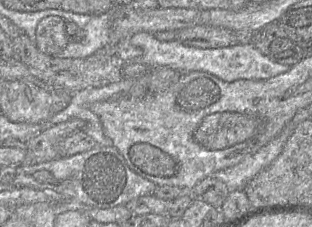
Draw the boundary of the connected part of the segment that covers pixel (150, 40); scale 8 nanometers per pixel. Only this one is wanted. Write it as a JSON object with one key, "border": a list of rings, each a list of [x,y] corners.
{"border":[[[140,32],[130,38],[130,43],[140,49],[142,61],[149,69],[168,66],[181,72],[203,71],[226,82],[240,79],[267,80],[287,72],[292,67],[266,57],[251,42],[222,48],[197,48],[176,40],[160,41],[153,33]]]}

